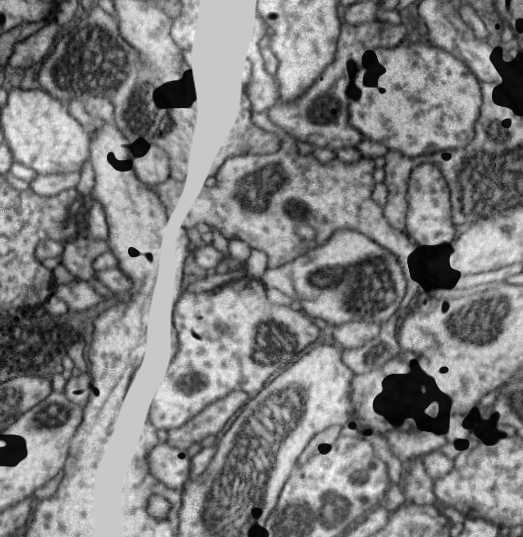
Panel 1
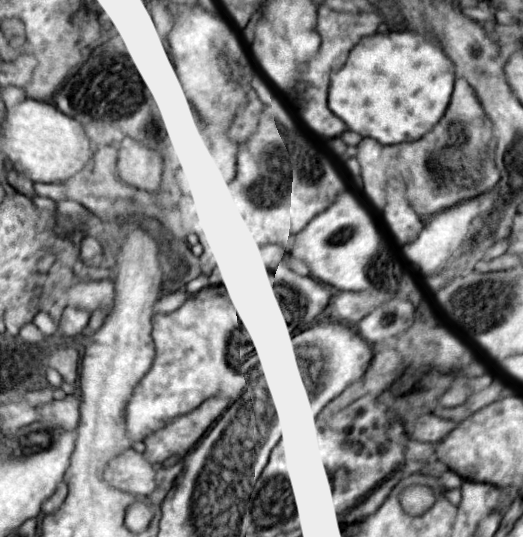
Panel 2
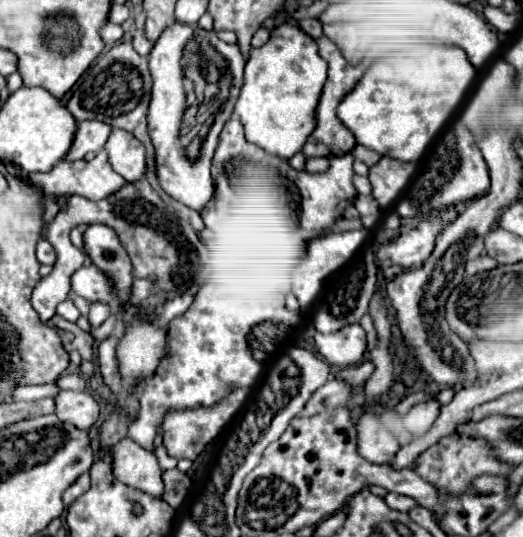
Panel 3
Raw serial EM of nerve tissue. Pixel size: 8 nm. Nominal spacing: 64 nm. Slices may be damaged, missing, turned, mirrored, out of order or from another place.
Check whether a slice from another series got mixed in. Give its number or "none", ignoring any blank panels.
none

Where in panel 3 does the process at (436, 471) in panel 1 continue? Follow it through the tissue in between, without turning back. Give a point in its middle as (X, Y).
(376, 443)

